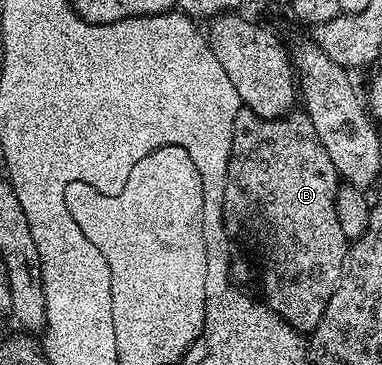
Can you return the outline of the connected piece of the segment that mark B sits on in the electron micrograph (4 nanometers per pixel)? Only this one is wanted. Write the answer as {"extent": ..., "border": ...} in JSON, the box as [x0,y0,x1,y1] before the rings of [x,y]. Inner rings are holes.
{"extent":[224,107,350,335],"border":[[[247,107],[241,108],[234,123],[232,158],[224,184],[226,229],[233,242],[241,241],[260,260],[263,300],[268,308],[304,335],[318,327],[348,258],[350,240],[342,233],[335,211],[336,191],[341,185],[334,163],[330,163],[330,155],[326,155],[326,147],[322,147],[322,139],[318,139],[318,131],[314,131],[307,113],[293,111],[282,117],[260,117]]]}

